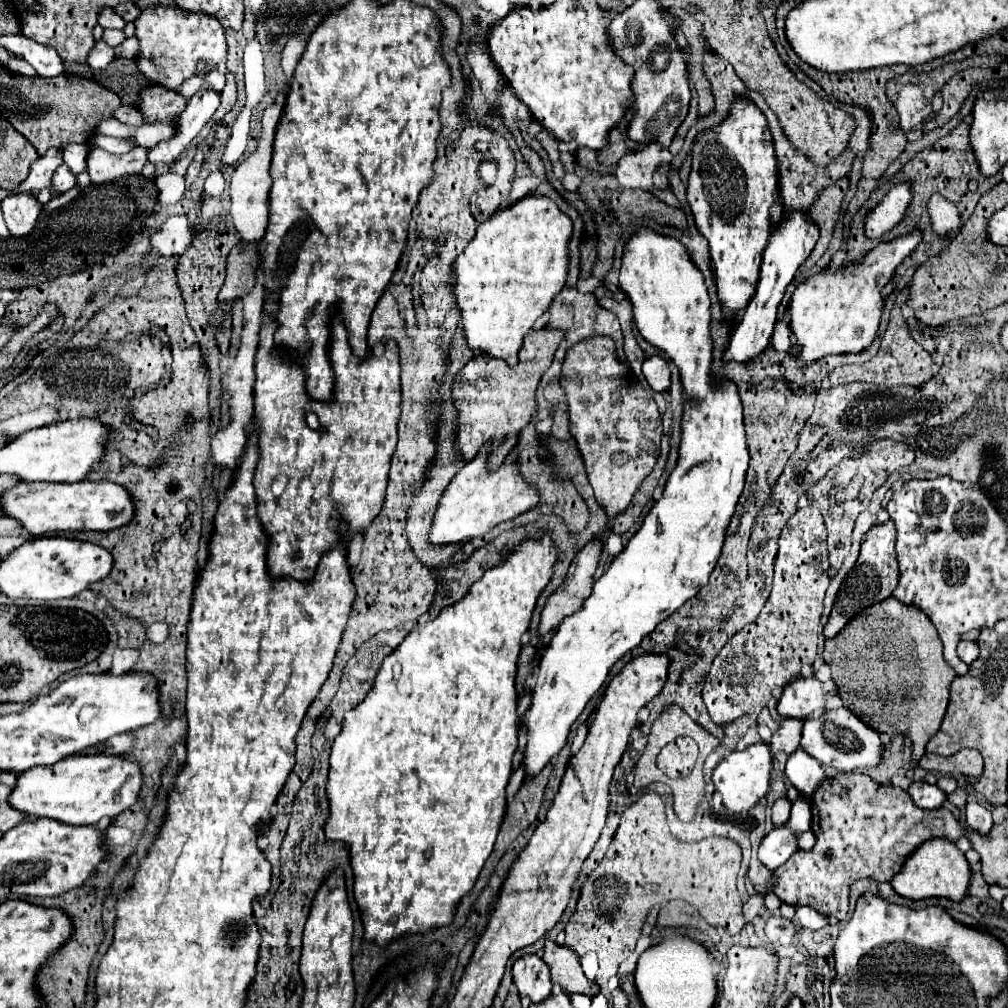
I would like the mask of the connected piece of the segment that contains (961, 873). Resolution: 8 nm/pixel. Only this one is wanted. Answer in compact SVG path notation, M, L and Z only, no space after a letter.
M936 838L934 842L926 842L926 846L920 846L914 850L914 858L902 868L898 876L892 878L892 888L908 898L908 900L926 900L926 898L948 898L952 902L958 902L968 892L970 884L970 866L964 858L964 852L956 848L956 844L946 842L942 838Z

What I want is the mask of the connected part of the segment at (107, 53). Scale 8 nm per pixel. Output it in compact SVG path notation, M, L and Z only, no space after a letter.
M100 40L95 42L87 58L87 62L91 68L103 70L115 58L114 49L108 46L103 40Z

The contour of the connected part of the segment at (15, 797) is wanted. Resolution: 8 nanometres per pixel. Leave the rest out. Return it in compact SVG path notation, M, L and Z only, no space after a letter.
M116 754L70 756L54 766L38 766L18 774L8 796L8 804L32 818L50 818L70 826L96 826L102 818L114 820L120 812L136 804L142 784L140 768Z

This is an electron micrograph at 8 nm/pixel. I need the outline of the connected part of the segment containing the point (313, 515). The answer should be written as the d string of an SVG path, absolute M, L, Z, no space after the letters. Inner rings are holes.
M270 294L264 302L264 310L262 310L262 328L260 328L260 346L258 346L258 356L256 356L256 388L254 388L254 424L256 424L256 434L258 434L258 464L256 464L256 472L254 472L254 490L256 490L256 502L258 502L258 518L268 534L268 552L266 552L266 564L268 564L268 572L276 578L288 576L300 582L308 582L314 578L316 566L322 558L322 554L334 550L336 546L344 546L348 550L348 542L352 540L352 536L360 530L366 530L372 520L378 516L378 512L382 510L384 504L384 496L386 496L386 484L388 484L388 470L390 470L390 458L396 450L396 424L400 418L400 358L398 358L398 346L396 342L386 342L386 352L380 358L374 358L372 354L368 354L366 360L358 360L354 358L350 344L348 344L348 332L344 330L344 324L340 318L332 318L332 336L330 336L330 360L334 366L334 374L336 374L336 390L334 390L334 402L332 404L324 404L324 402L314 402L310 398L306 398L304 392L304 372L302 368L292 368L292 364L280 362L272 358L272 348L274 348L274 330L278 330L278 324L274 322L274 312L278 310L278 294ZM306 412L320 412L320 424L328 430L328 432L316 432L312 428L306 426ZM278 474L284 474L288 478L286 488L280 496L272 494L272 482L276 480ZM338 522L346 522L348 524L348 534L338 534Z

